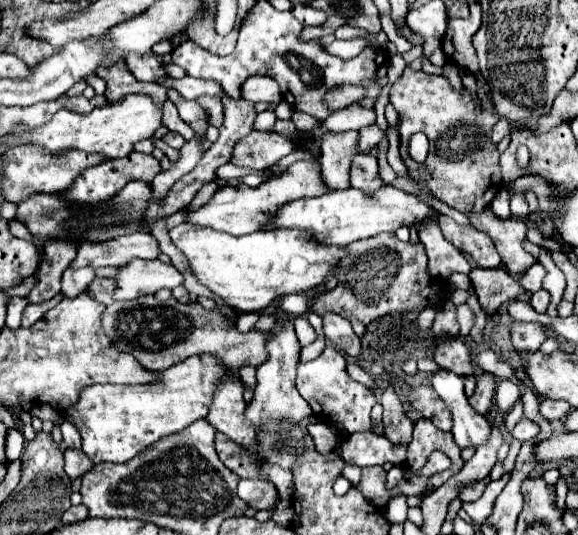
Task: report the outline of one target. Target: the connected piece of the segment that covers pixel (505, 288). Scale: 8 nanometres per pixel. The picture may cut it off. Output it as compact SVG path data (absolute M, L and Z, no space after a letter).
M475 267L469 273L469 277L473 283L473 291L479 297L479 303L487 313L487 317L493 317L503 301L517 299L525 293L525 289L515 281L515 277L511 277L501 267L497 269Z

